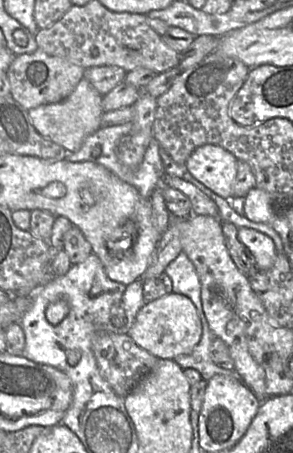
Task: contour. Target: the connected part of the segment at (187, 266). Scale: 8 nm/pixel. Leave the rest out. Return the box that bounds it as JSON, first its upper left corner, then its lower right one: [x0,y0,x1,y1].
[165,250,204,313]

